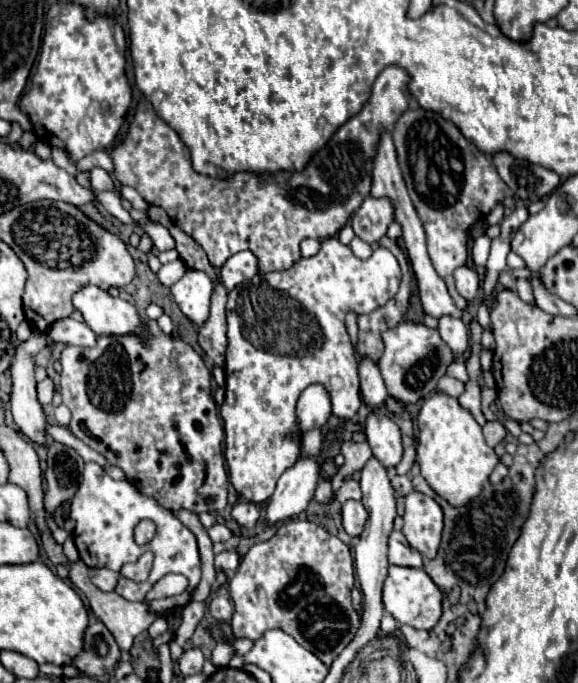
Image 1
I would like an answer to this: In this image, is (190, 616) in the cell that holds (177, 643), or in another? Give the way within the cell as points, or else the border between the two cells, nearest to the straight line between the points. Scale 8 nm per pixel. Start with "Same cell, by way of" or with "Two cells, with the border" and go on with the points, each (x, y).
Same cell, by way of (186, 629)

